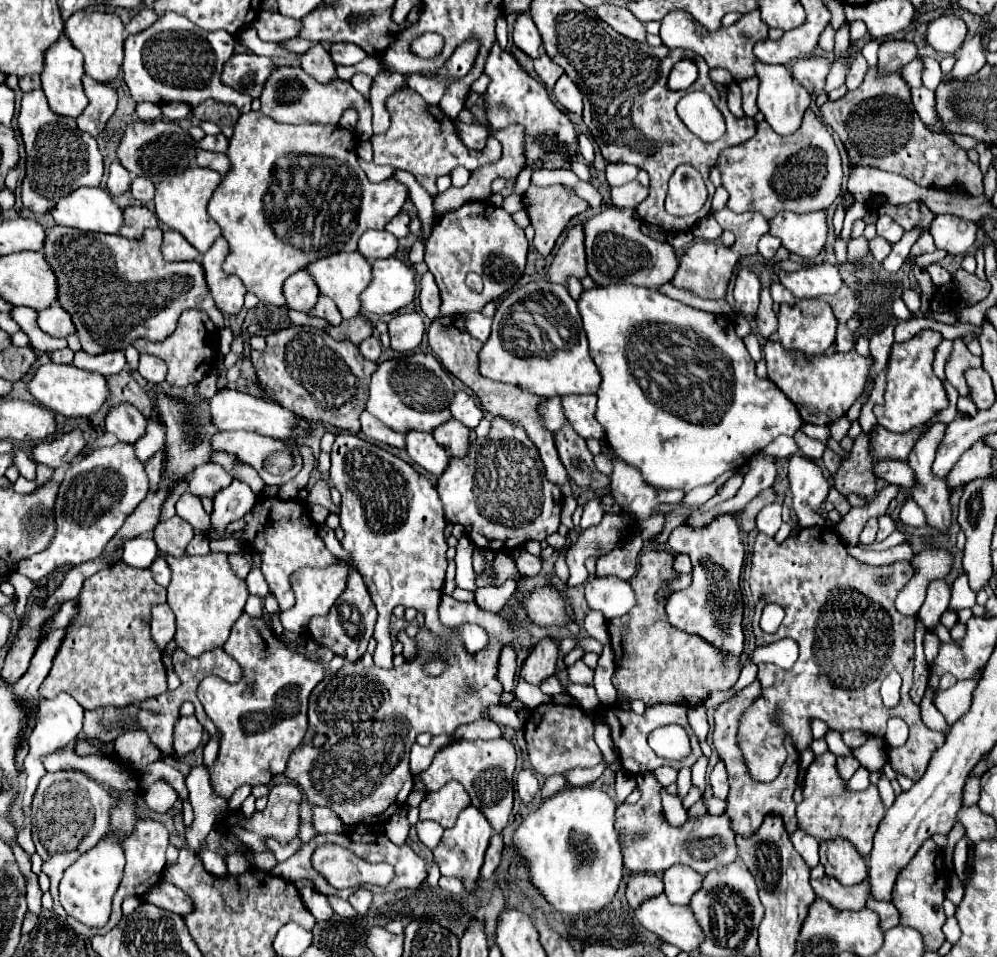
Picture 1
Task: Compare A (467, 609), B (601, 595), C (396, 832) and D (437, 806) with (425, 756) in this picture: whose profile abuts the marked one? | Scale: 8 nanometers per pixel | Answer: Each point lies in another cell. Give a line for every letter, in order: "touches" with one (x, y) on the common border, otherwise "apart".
A: touches (408, 760)
B: apart
C: apart
D: apart

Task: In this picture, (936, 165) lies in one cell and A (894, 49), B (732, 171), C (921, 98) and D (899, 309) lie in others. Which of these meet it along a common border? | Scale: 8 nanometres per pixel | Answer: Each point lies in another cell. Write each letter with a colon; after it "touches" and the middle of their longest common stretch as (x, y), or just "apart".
A: touches (885, 71)
B: touches (821, 117)
C: touches (915, 108)
D: apart

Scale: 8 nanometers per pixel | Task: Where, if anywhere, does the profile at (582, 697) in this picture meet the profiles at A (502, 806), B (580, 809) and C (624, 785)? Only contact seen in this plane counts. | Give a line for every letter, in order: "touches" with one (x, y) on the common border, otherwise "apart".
A: apart
B: apart
C: apart

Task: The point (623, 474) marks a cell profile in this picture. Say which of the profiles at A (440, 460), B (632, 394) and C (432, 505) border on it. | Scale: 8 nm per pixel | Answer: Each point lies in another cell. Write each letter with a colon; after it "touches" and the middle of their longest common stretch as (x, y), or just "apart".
A: apart
B: touches (639, 471)
C: apart

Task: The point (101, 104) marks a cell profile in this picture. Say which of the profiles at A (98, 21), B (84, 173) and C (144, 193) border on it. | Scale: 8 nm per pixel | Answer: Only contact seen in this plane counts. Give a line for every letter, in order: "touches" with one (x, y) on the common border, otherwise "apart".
A: touches (96, 80)
B: touches (84, 130)
C: apart

